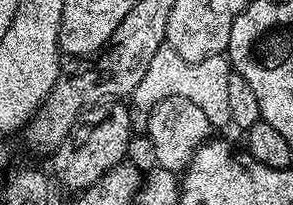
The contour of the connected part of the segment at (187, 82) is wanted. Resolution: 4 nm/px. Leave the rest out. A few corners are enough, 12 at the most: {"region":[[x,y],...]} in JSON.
{"region":[[155,51],[131,94],[148,115],[161,100],[197,103],[214,127],[228,126],[228,56],[192,65]]}

